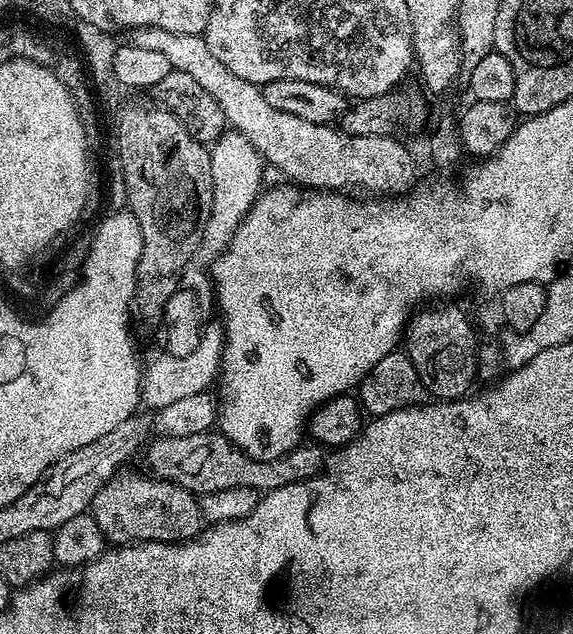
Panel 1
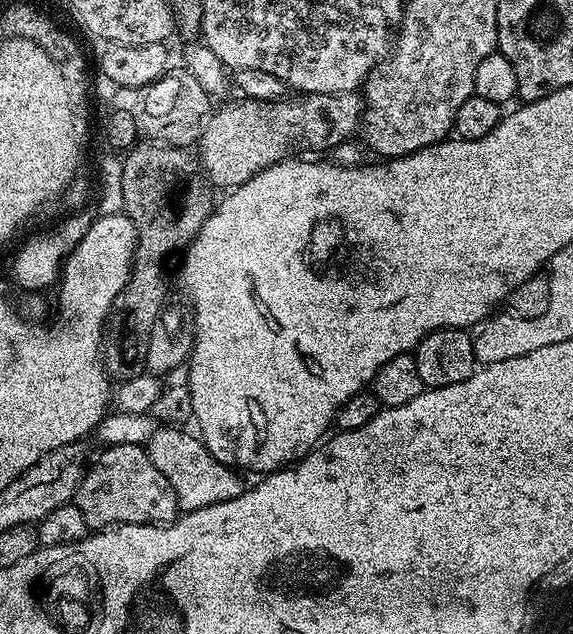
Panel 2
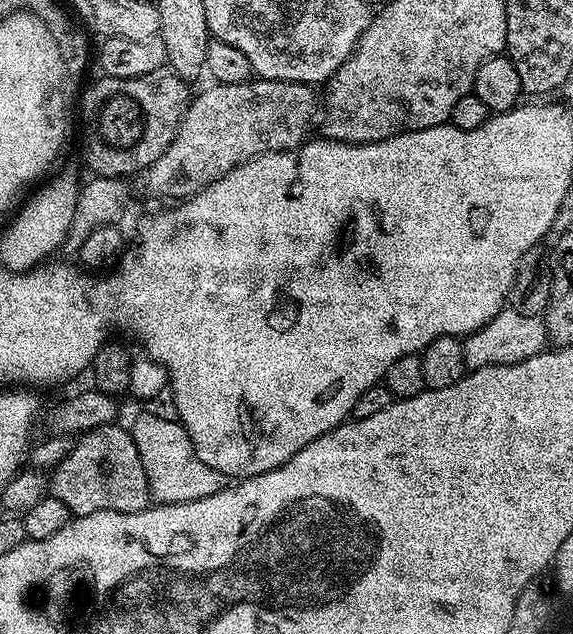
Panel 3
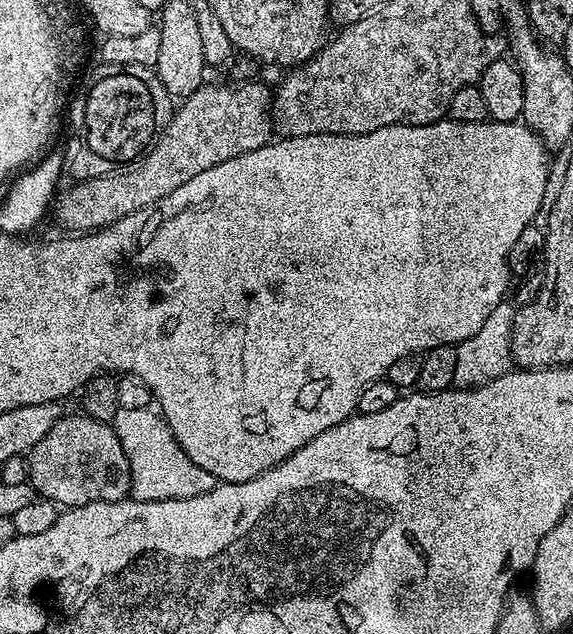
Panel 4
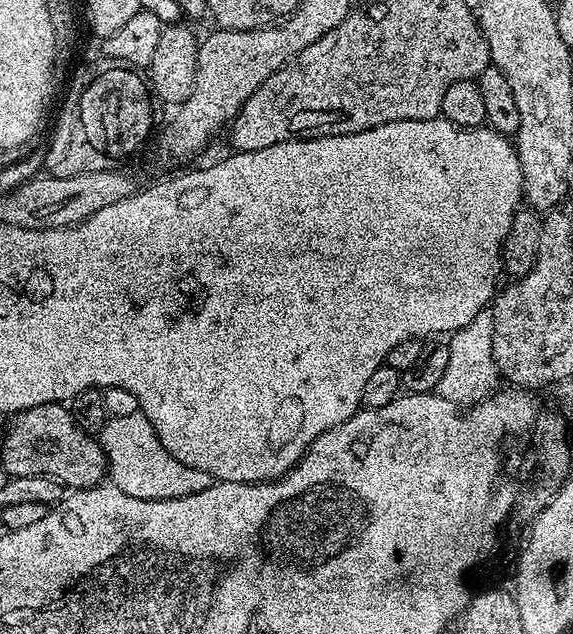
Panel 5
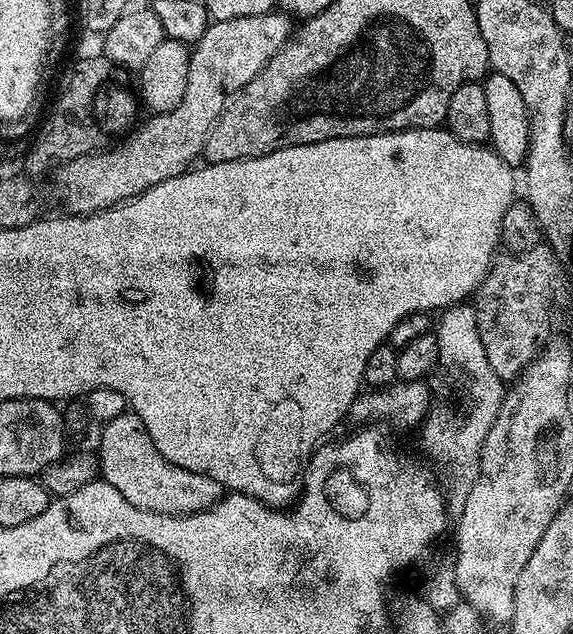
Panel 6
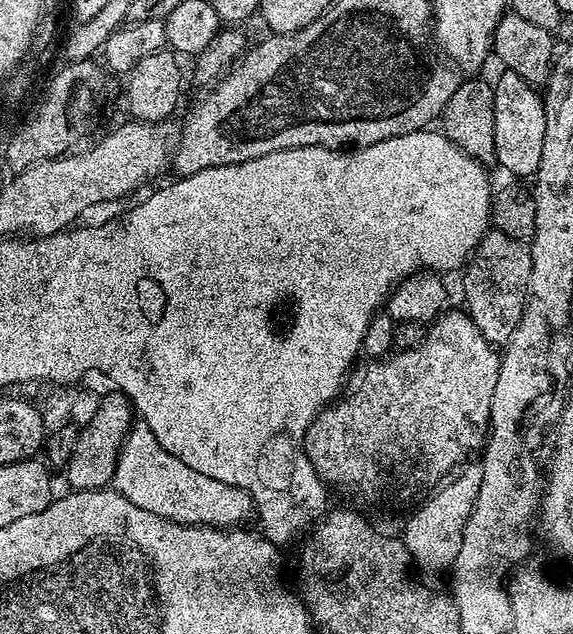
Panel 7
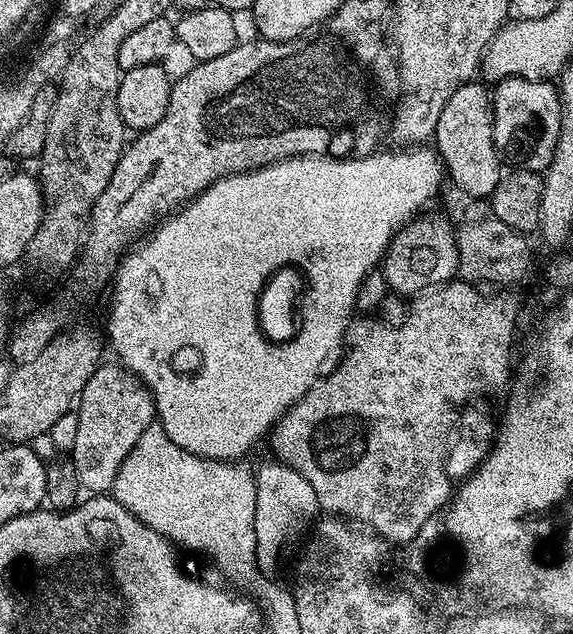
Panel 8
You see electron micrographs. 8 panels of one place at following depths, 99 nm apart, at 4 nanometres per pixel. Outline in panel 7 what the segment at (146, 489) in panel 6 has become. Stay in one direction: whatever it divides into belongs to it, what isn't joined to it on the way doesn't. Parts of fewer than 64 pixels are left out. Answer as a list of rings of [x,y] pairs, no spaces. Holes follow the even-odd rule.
[[[142,422],[133,423],[120,449],[120,457],[116,460],[115,491],[121,492],[134,506],[142,506],[142,510],[150,510],[150,514],[158,514],[164,520],[172,520],[176,524],[199,524],[221,530],[231,530],[245,523],[244,519],[254,512],[250,494],[238,486],[226,486],[226,482],[218,482],[218,478],[206,478],[206,474],[198,474],[198,470],[190,470],[186,462],[178,462],[174,454],[162,450],[158,446],[158,438]]]

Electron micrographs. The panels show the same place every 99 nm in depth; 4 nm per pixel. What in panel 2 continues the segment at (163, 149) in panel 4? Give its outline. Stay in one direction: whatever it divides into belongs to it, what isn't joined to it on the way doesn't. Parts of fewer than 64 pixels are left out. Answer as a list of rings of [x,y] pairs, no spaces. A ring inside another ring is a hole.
[[[359,91],[334,94],[307,93],[303,98],[292,94],[282,100],[250,100],[240,98],[237,104],[217,107],[209,115],[204,133],[199,138],[199,161],[206,179],[213,189],[231,190],[246,183],[254,174],[274,166],[280,160],[289,159],[295,148],[328,148],[335,150],[340,144],[347,144],[352,136],[361,131],[365,110],[364,97]]]

